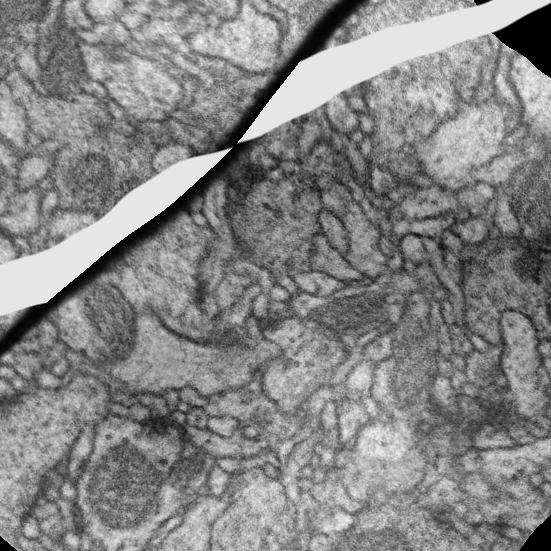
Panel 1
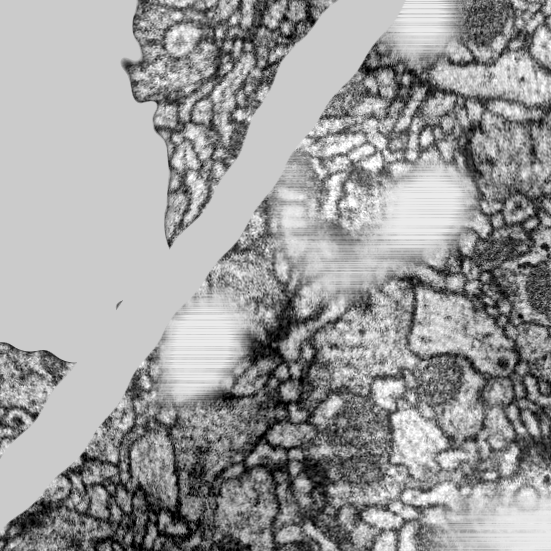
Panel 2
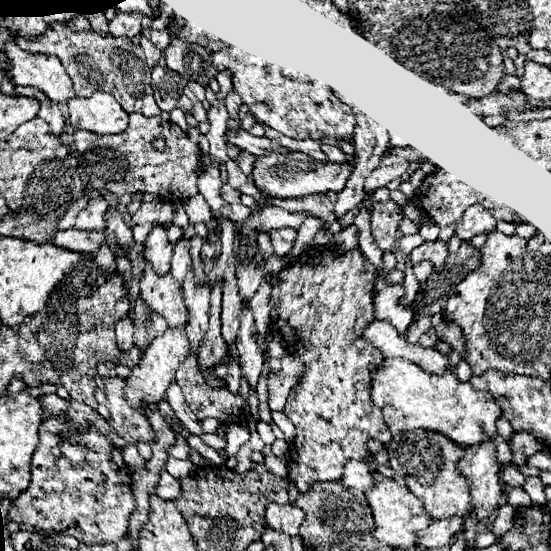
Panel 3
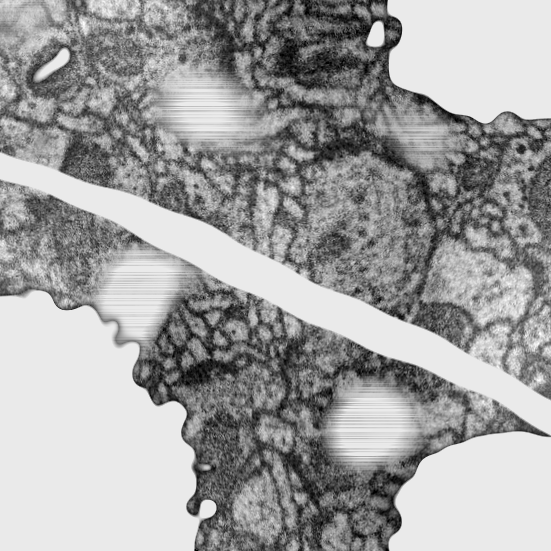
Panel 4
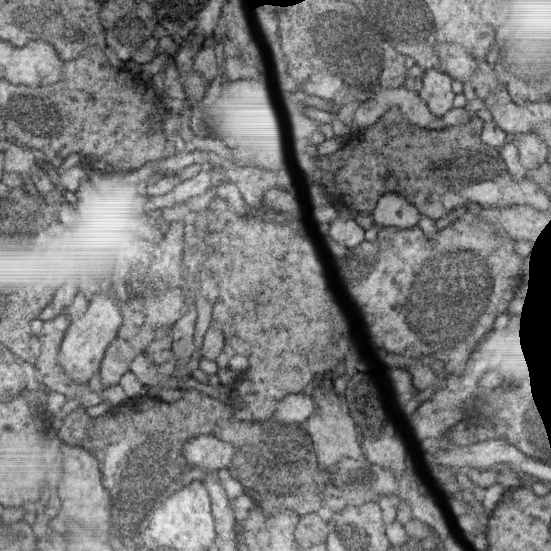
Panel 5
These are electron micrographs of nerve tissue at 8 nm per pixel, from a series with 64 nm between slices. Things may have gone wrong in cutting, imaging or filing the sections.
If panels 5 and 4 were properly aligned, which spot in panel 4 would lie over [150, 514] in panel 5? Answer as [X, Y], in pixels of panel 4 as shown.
[231, 497]

